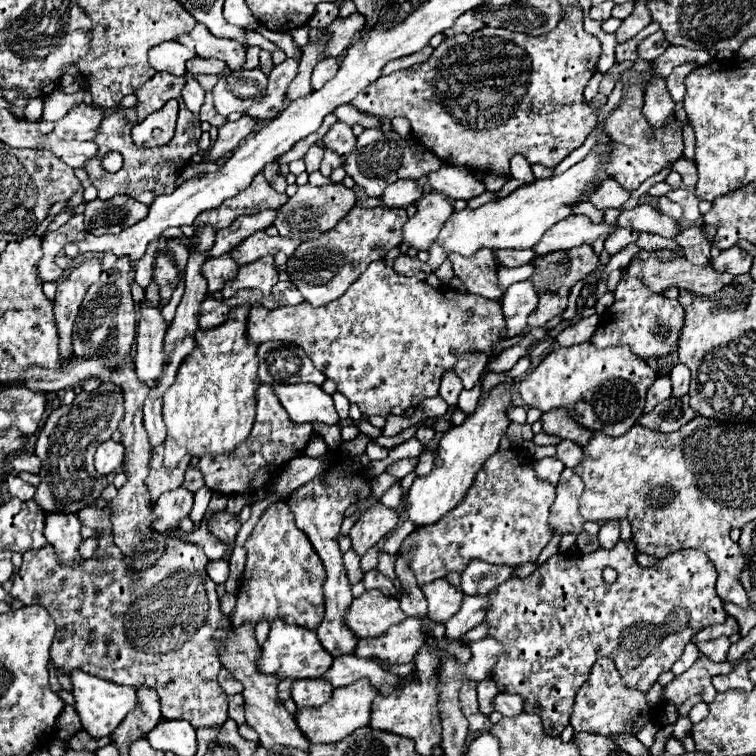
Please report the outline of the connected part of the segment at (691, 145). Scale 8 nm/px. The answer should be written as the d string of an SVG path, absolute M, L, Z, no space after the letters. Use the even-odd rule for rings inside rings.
M688 119L686 125L684 126L682 136L684 142L683 156L687 159L693 160L695 154L695 136Z

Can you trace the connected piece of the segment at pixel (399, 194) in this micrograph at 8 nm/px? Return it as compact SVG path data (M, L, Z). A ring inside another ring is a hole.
M403 179L385 189L383 203L387 207L407 207L415 203L421 195L423 195L423 189L417 185L415 179Z

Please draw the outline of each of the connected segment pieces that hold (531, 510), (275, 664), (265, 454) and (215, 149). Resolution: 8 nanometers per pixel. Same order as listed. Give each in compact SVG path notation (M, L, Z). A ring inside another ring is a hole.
M513 449L497 451L489 461L485 461L473 485L465 493L463 501L453 511L449 511L445 517L441 517L441 521L429 527L419 527L405 539L403 547L411 545L409 561L411 561L411 569L415 571L419 587L433 579L447 577L447 573L451 571L463 573L469 561L473 559L479 559L491 565L509 565L509 567L519 567L523 563L537 561L539 553L553 537L549 523L547 523L549 507L553 505L553 501L555 501L555 487L535 477L531 459L525 453L513 451Z
M273 621L269 629L267 641L261 645L261 653L257 655L257 671L265 675L275 675L277 679L311 679L321 677L333 663L333 657L325 653L315 631L297 629L297 625L289 625L285 621Z
M261 385L257 391L257 417L251 435L229 453L211 453L199 459L199 469L205 477L205 485L223 495L233 493L255 493L257 489L269 485L273 473L281 469L289 459L293 459L311 437L311 423L293 423L273 393L271 385Z
M243 115L239 121L227 121L225 125L219 127L219 137L217 141L211 145L211 149L205 153L203 163L213 163L221 157L225 157L227 153L235 151L239 147L239 143L255 129L255 119L249 119L247 115Z

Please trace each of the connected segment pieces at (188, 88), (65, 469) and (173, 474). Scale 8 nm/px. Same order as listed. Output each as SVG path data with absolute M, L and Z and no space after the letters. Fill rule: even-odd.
M191 75L185 77L187 83L185 83L185 89L181 91L183 95L183 101L185 101L185 107L191 111L191 113L199 113L201 105L203 105L203 97L205 97L205 91L203 87L199 85L199 81Z
M101 383L93 393L79 393L73 405L59 405L47 417L35 445L35 453L41 459L41 485L35 493L35 501L43 511L77 513L95 503L97 495L113 481L113 473L109 477L99 475L93 467L93 455L99 443L111 439L121 417L121 389L113 383Z
M157 445L153 449L153 459L151 459L151 473L147 477L147 487L151 493L151 501L155 503L157 497L165 491L177 489L183 483L183 473L189 465L189 455L185 455L185 459L175 467L175 469L167 469L163 465L163 445Z

